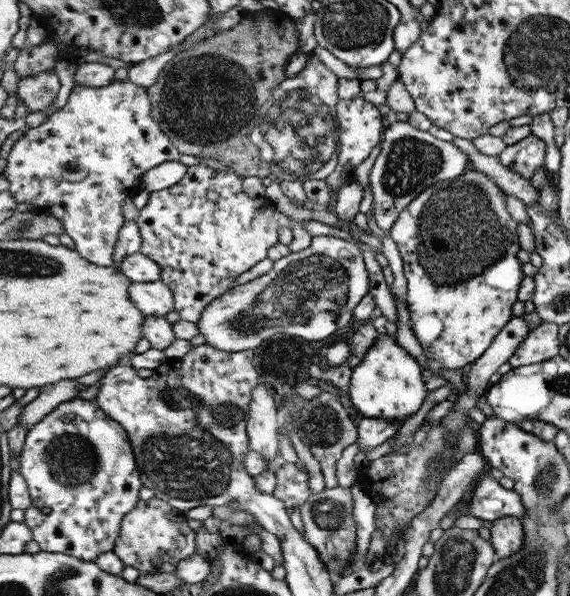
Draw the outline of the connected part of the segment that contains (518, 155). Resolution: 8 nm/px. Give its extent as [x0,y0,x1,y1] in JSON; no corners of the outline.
[500,134,547,179]

